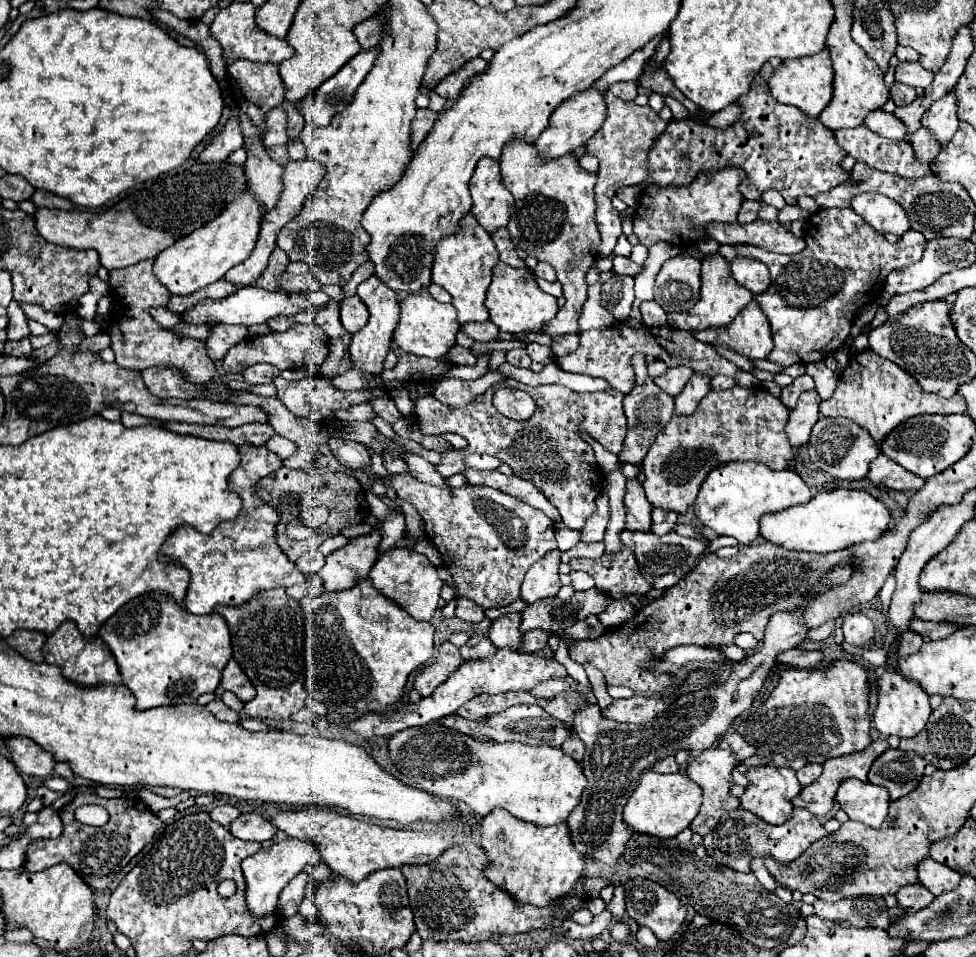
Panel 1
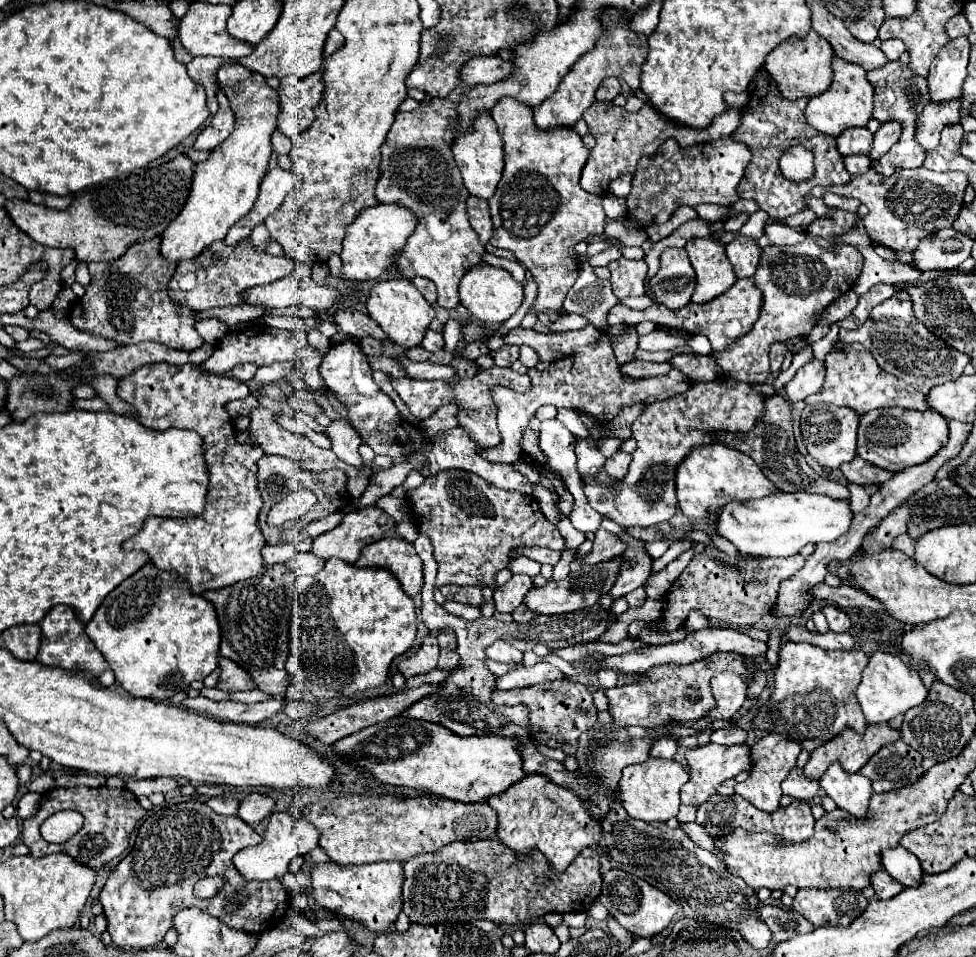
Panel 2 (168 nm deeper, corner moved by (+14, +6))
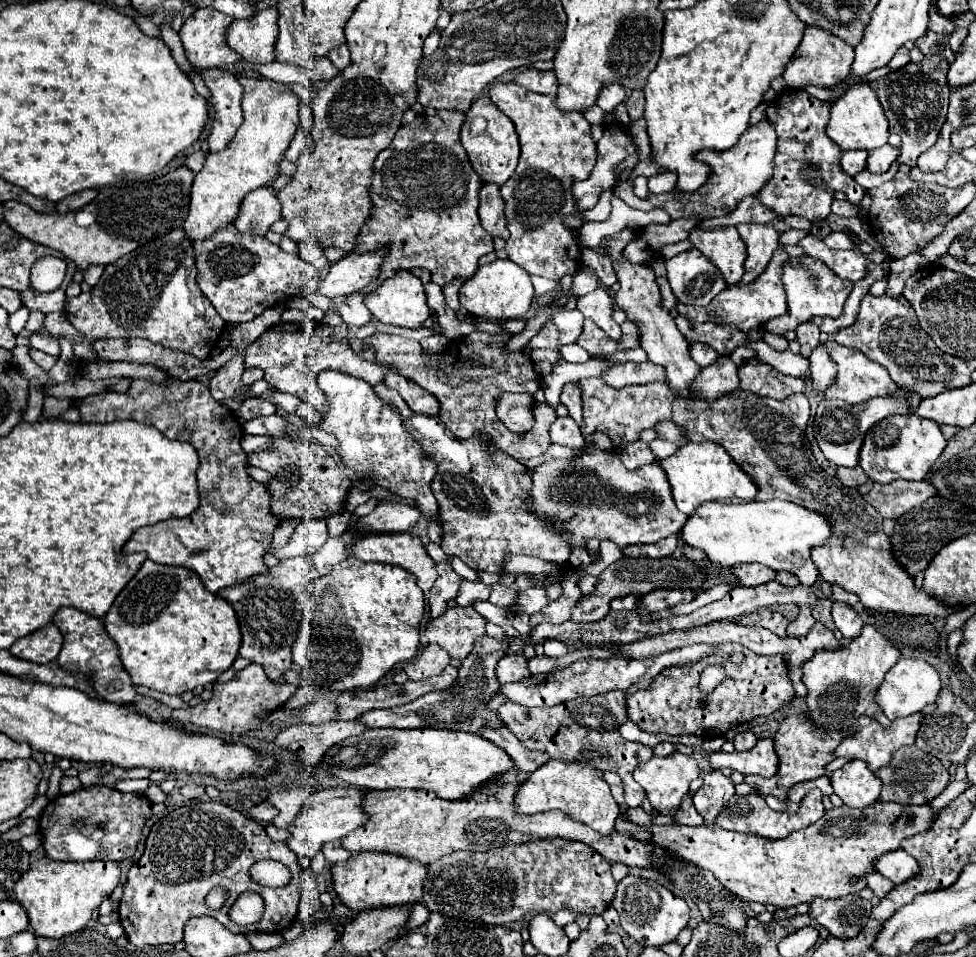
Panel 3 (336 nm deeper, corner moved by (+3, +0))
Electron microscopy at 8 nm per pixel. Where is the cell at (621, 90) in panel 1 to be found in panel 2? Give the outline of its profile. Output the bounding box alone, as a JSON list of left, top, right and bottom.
[596,77,622,101]

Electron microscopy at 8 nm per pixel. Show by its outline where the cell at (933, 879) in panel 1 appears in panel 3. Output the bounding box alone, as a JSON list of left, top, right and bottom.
[875,849,919,885]

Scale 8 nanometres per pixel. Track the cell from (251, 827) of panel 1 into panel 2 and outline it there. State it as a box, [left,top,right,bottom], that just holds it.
[238,793,274,827]

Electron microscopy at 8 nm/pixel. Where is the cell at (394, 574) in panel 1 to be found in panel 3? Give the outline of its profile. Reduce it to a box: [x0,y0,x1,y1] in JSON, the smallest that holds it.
[351,531,439,591]

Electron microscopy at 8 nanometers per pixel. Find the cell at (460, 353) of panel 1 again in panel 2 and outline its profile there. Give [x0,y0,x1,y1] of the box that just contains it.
[420,331,444,351]

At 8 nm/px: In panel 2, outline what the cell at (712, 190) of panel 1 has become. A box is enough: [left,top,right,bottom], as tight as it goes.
[626,139,752,227]

